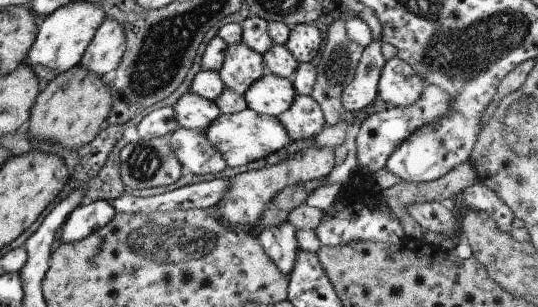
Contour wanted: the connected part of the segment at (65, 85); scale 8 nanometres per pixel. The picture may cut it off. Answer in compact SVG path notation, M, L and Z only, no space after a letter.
M74 65L41 85L24 128L38 141L58 143L65 149L78 149L96 137L96 129L100 131L100 123L108 115L108 87L110 84L105 84L98 75Z

